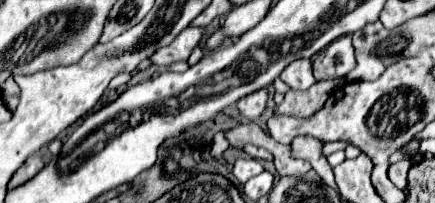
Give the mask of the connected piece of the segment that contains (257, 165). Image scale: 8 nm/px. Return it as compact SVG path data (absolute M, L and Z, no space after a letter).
M236 159L234 169L232 169L238 185L244 185L250 177L260 175L262 171L264 171L264 167L262 167L262 163L256 161L256 159Z

